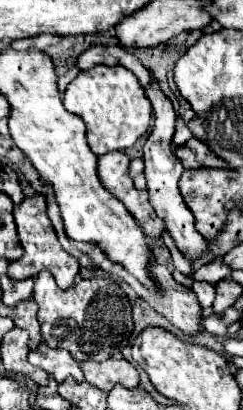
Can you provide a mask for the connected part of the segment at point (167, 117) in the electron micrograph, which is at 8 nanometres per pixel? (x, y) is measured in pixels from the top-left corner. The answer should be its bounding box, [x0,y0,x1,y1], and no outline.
[144,79,206,261]

